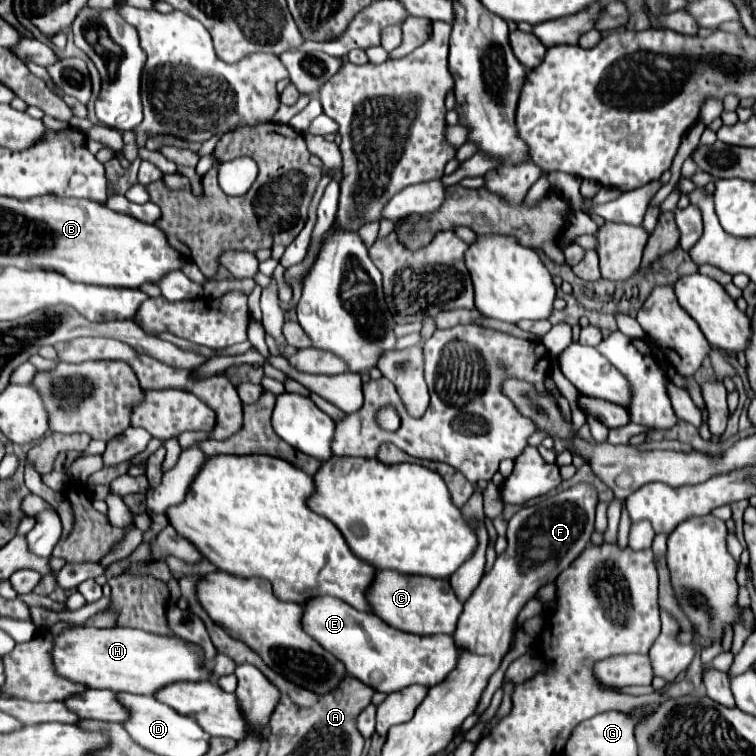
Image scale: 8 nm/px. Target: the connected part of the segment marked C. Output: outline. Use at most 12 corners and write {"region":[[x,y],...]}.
{"region":[[378,571],[372,613],[416,635],[452,635],[462,611],[446,579]]}

